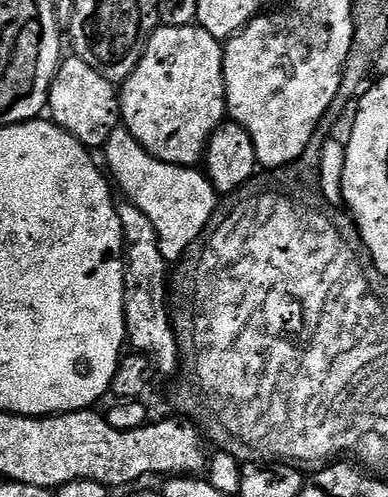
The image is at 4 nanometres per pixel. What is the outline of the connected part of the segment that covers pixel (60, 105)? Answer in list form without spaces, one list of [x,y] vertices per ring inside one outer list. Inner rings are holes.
[[[67,55],[59,62],[59,70],[49,91],[47,109],[50,120],[60,125],[66,133],[73,135],[87,149],[102,150],[106,146],[109,135],[120,128],[119,89],[116,82],[109,80],[101,71],[89,67],[85,59]]]

